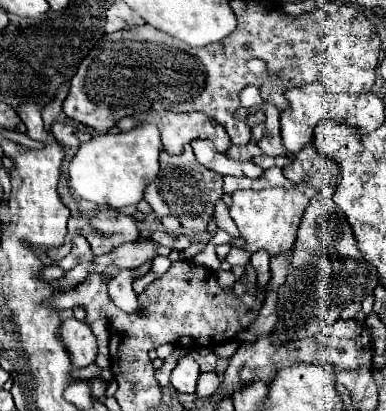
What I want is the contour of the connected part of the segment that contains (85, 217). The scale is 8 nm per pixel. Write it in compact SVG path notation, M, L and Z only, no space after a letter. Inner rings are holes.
M68 181L59 182L58 193L63 204L71 209L71 217L69 217L67 223L67 235L63 247L59 247L59 249L49 249L49 257L51 257L53 262L57 263L69 253L72 247L71 241L75 233L85 235L85 239L89 241L89 245L91 245L91 249L93 249L93 255L109 253L111 249L119 247L121 243L135 243L135 241L139 239L139 229L137 229L137 219L135 219L135 217L125 215L125 213L119 213L119 211L115 211L115 209L111 209L111 207L98 207L94 203L86 202L77 196L68 184Z

